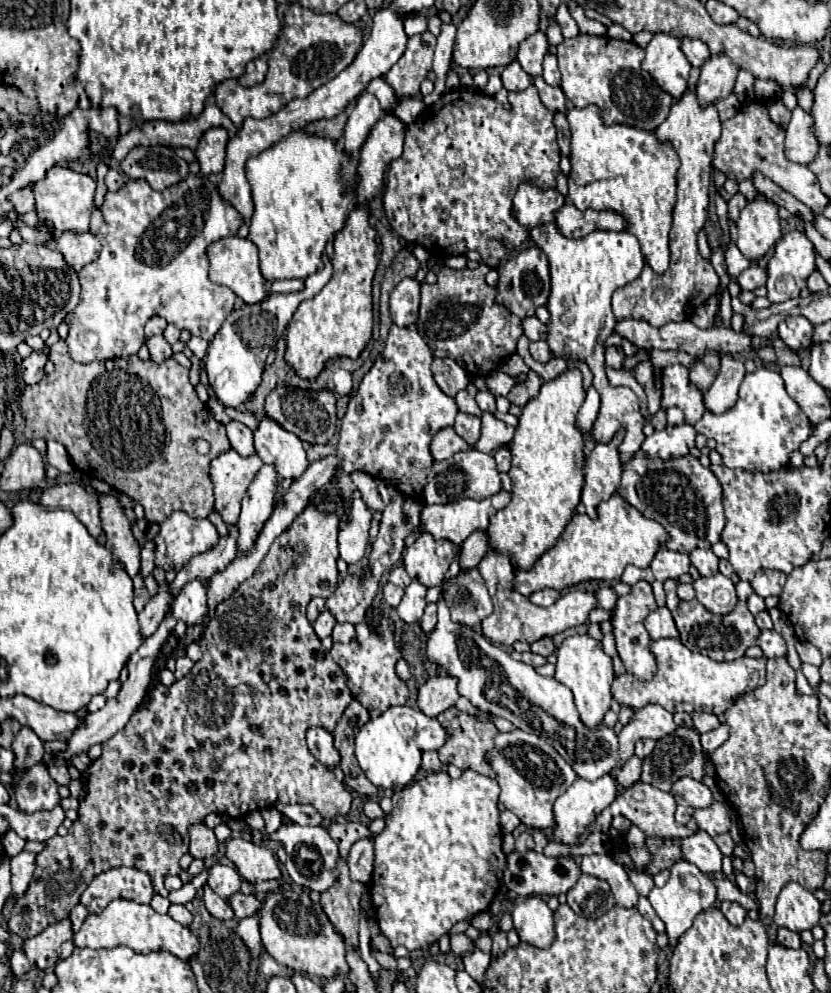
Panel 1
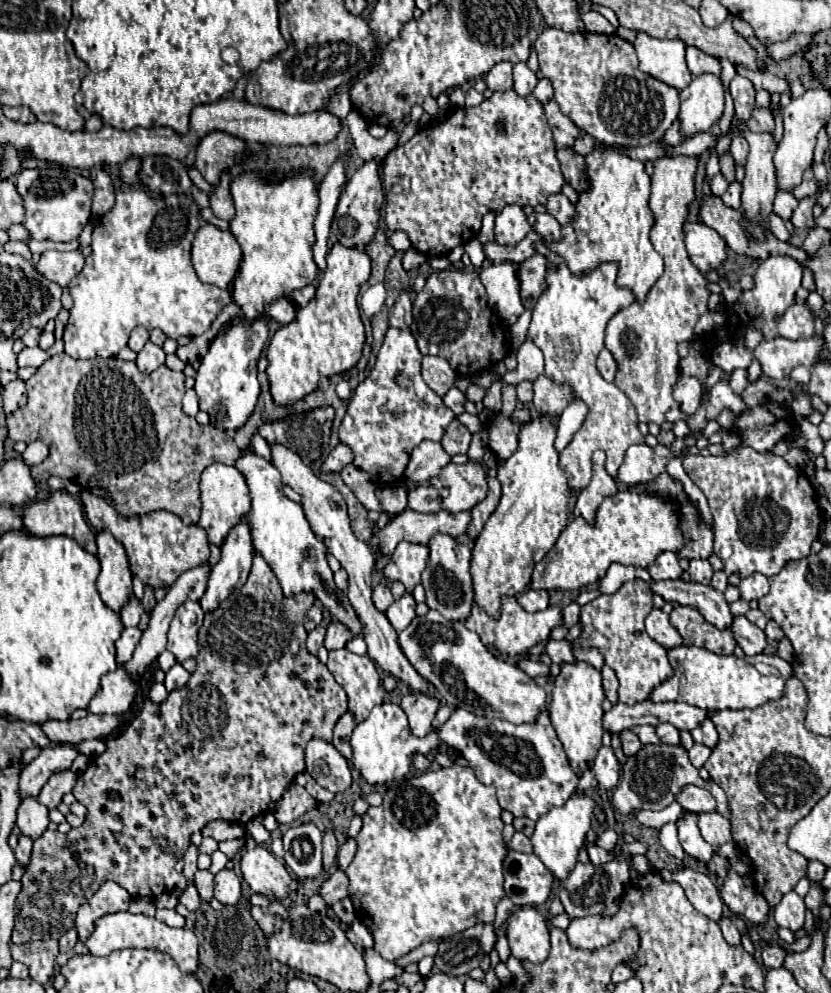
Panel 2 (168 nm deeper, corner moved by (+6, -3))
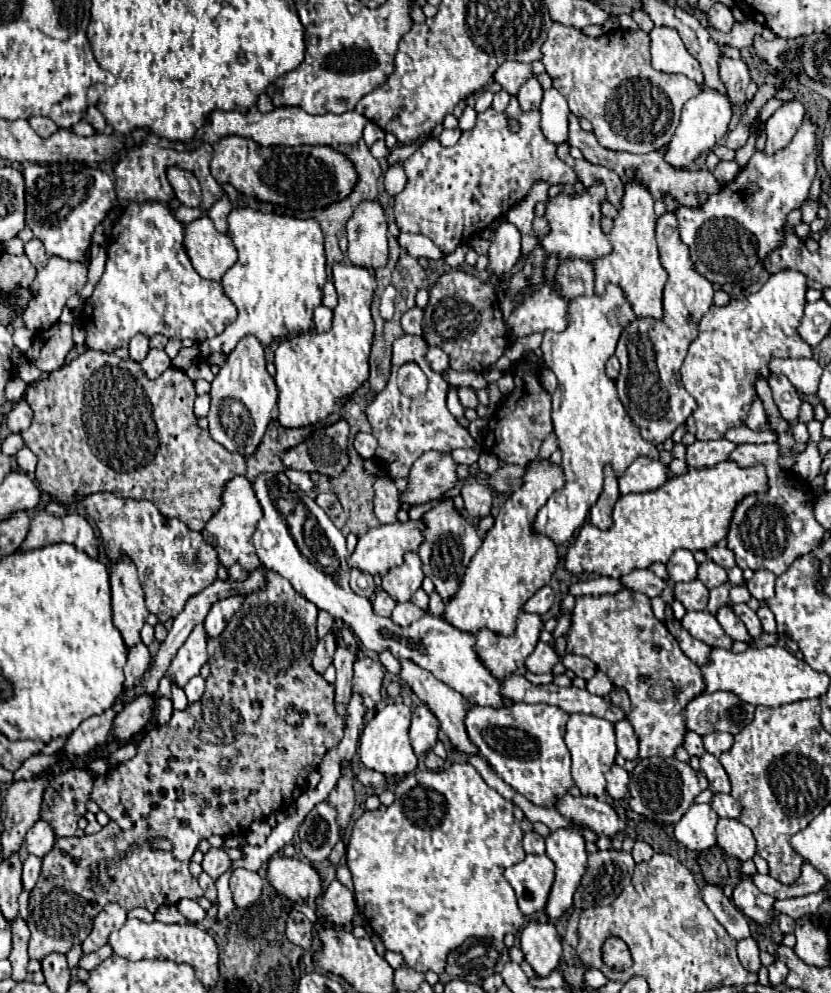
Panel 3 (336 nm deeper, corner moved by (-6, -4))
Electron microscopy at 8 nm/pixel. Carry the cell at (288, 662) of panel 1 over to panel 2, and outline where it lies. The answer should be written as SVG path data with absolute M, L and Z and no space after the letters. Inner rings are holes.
M254 555L254 563L252 563L252 571L250 577L246 581L244 587L240 587L240 591L234 591L224 603L220 603L220 607L212 613L208 613L204 617L204 625L198 633L198 657L196 657L196 671L190 675L190 681L186 685L188 691L188 709L190 709L190 717L192 723L200 729L196 731L188 731L188 727L184 725L182 719L182 703L186 699L186 691L172 691L168 695L168 699L160 705L154 705L152 701L146 701L146 705L142 707L142 711L138 713L138 717L130 723L130 727L114 739L106 739L106 753L98 755L90 767L78 775L78 781L74 785L74 797L78 797L80 803L84 803L84 807L88 809L86 821L82 827L72 829L70 833L60 833L60 831L44 831L44 835L40 835L40 839L34 841L34 849L32 849L32 859L30 865L26 867L24 875L22 875L22 891L16 899L16 927L12 931L12 943L28 943L32 939L50 939L52 937L52 927L54 927L54 939L60 939L70 927L74 927L76 921L76 911L82 903L88 901L90 891L96 893L98 887L106 881L114 881L120 887L124 887L132 899L136 897L150 897L156 899L162 893L170 893L174 887L178 889L186 889L186 879L174 869L176 861L182 859L184 851L190 845L190 835L194 831L200 831L206 823L222 819L222 821L230 821L230 823L248 823L250 819L274 811L276 801L284 795L286 787L294 781L294 777L298 773L304 771L304 749L306 743L314 737L324 739L324 741L332 741L332 731L336 721L346 713L346 693L344 689L336 683L336 679L332 677L332 673L328 671L326 665L322 665L314 655L308 653L306 649L306 629L304 629L304 615L306 611L312 607L312 595L294 595L290 599L284 597L284 593L280 591L280 583L276 583L276 577L272 575L272 569L268 567L268 563L264 563L264 559L260 559L260 555Z

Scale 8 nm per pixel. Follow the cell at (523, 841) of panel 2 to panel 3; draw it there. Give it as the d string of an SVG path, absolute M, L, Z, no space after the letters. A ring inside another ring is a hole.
M536 832L524 834L524 852L526 854L544 854L544 838Z

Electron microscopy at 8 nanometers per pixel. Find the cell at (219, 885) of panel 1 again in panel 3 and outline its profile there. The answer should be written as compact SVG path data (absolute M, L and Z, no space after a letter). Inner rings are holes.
M238 868L238 870L234 870L234 874L230 878L230 890L232 890L234 904L238 908L246 908L248 904L254 904L260 898L262 878L256 872Z

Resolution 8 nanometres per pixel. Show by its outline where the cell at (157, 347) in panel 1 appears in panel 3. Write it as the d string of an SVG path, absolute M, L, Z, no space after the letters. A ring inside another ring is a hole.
M152 348L148 352L148 356L140 362L140 366L144 368L144 372L146 372L148 378L158 378L164 370L168 370L172 366L172 360L170 360L170 356L164 350Z

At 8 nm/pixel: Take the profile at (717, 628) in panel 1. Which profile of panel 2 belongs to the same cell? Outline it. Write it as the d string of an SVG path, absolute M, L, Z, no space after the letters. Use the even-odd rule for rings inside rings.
M674 607L670 613L670 623L678 629L678 633L684 639L684 645L696 645L706 647L712 653L718 655L732 655L736 641L732 639L730 629L716 629L712 627L696 609L692 607Z

